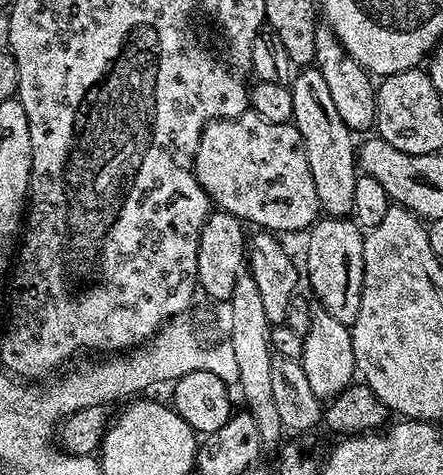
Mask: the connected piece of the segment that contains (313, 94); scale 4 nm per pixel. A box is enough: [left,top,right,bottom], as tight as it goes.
[290,68,358,218]

